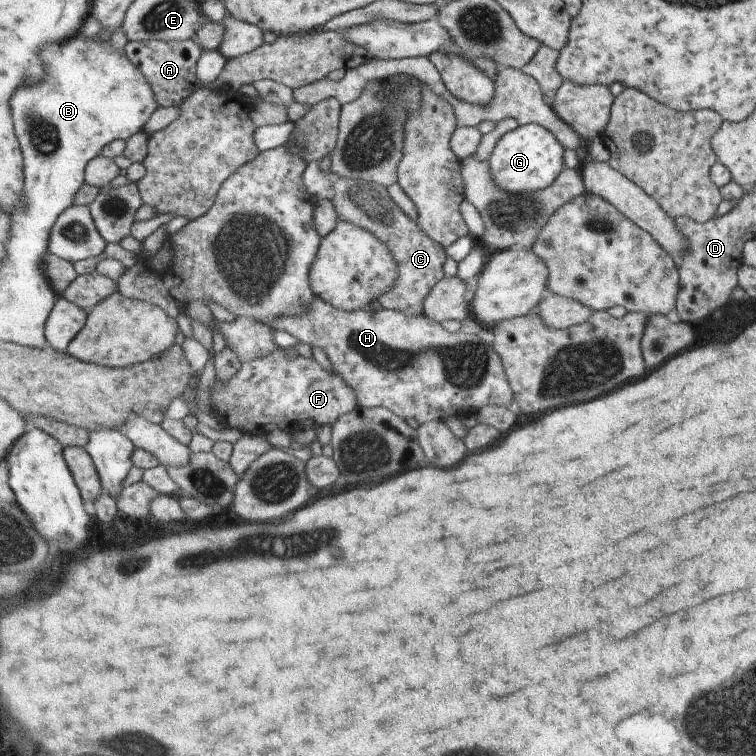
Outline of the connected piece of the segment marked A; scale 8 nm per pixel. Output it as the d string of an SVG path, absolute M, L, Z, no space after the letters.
M157 39L129 41L124 50L131 62L146 74L160 106L181 105L196 90L203 88L203 84L197 78L197 62L204 52L194 39L169 42Z

